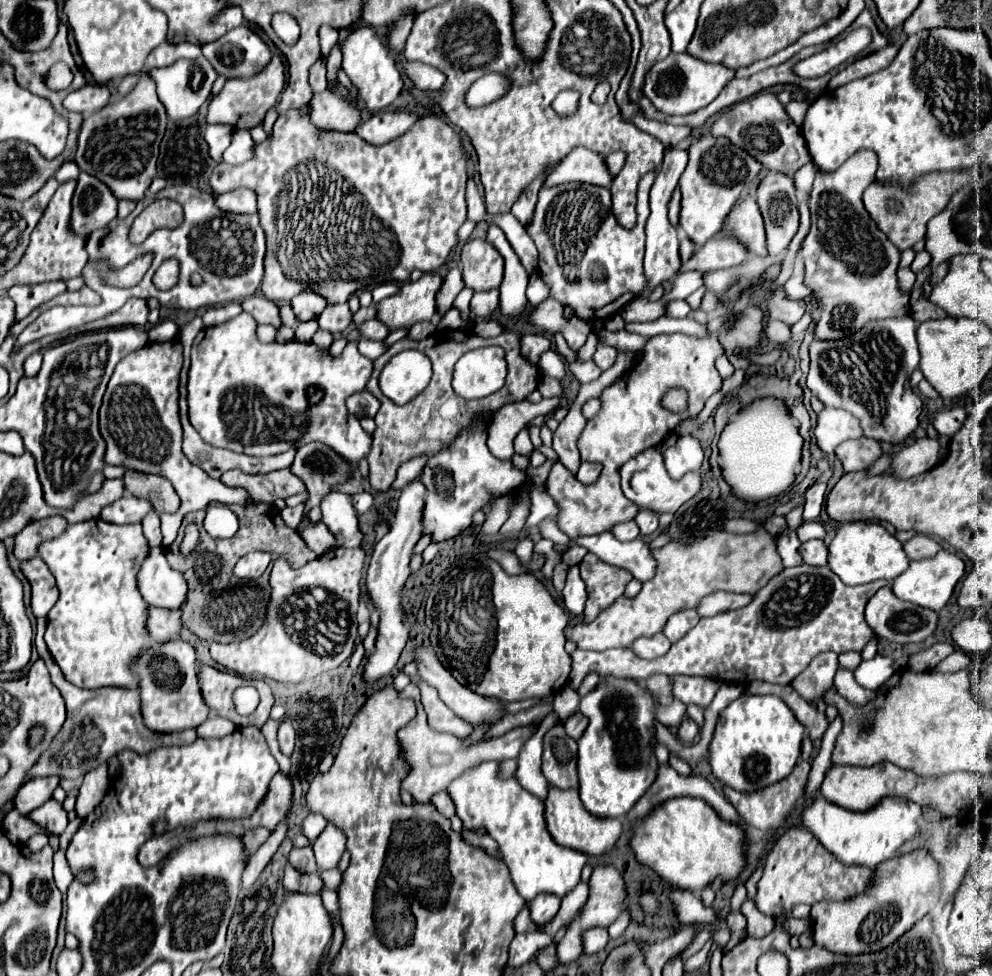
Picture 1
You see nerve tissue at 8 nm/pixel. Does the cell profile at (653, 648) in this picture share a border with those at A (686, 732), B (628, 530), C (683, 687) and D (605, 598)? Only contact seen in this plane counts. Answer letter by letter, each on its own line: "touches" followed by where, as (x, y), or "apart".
A: apart
B: apart
C: apart
D: apart

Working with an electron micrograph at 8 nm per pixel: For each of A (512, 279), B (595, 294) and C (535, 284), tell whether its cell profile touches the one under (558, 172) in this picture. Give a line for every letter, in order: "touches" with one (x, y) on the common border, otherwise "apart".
A: apart
B: touches (576, 181)
C: apart

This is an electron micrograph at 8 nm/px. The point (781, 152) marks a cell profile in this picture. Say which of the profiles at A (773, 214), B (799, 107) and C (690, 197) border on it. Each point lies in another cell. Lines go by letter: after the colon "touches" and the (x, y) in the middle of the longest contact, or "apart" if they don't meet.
A: touches (780, 171)
B: touches (790, 117)
C: touches (730, 142)

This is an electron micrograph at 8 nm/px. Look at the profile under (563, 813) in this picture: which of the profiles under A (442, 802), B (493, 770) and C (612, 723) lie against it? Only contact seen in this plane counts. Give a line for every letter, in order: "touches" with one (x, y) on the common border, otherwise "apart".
A: apart
B: touches (553, 838)
C: touches (592, 814)

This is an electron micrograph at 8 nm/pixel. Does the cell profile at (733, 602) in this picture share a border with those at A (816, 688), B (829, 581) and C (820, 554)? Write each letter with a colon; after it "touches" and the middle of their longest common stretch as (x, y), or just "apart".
A: apart
B: touches (728, 610)
C: apart

